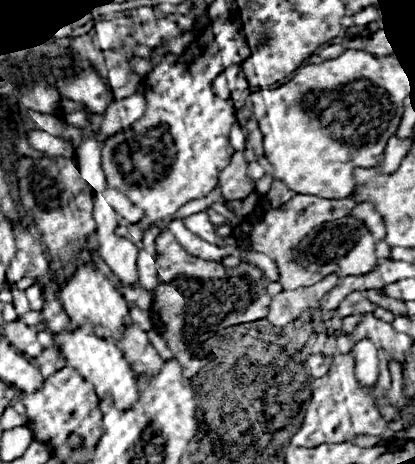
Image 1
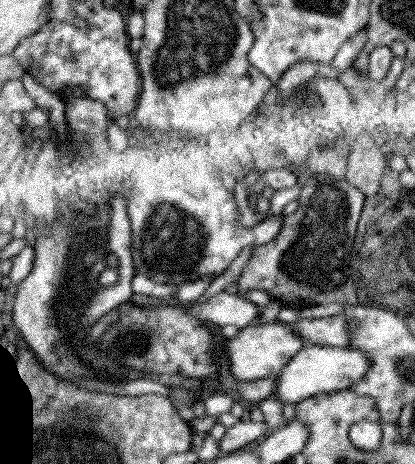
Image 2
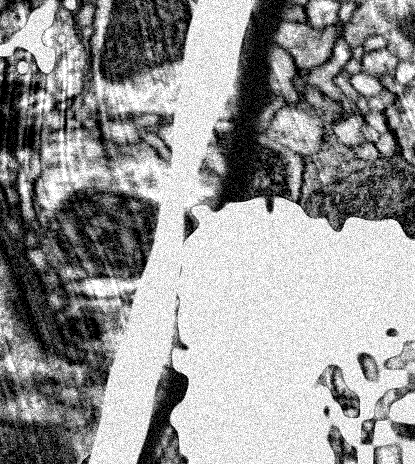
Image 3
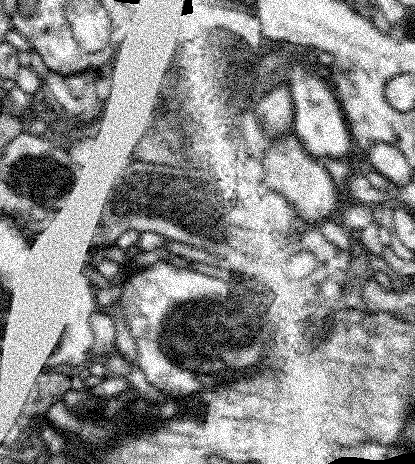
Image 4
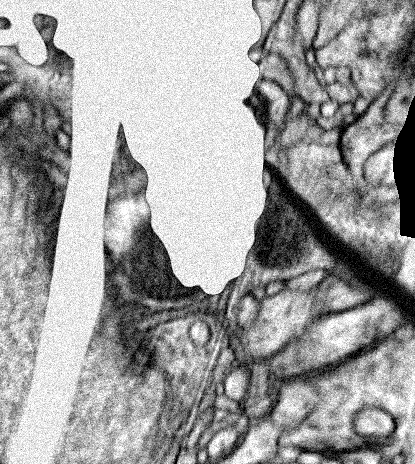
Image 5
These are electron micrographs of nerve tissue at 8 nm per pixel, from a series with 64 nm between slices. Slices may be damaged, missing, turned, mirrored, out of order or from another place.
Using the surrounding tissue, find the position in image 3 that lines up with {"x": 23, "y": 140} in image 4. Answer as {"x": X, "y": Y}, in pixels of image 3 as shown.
{"x": 291, "y": 69}

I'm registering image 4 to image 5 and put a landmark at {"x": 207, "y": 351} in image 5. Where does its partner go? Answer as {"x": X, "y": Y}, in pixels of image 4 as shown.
{"x": 319, "y": 253}

